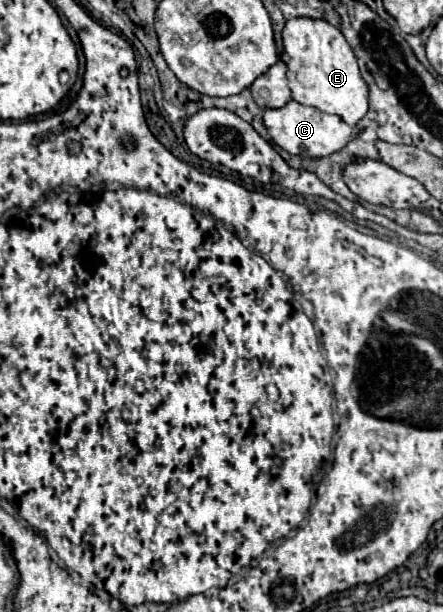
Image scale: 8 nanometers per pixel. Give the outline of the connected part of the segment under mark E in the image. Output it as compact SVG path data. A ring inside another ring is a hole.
M313 18L289 20L283 28L283 46L293 100L327 114L335 114L351 126L355 126L367 114L367 84L359 74L357 58L351 46L335 26L331 26L327 20Z

